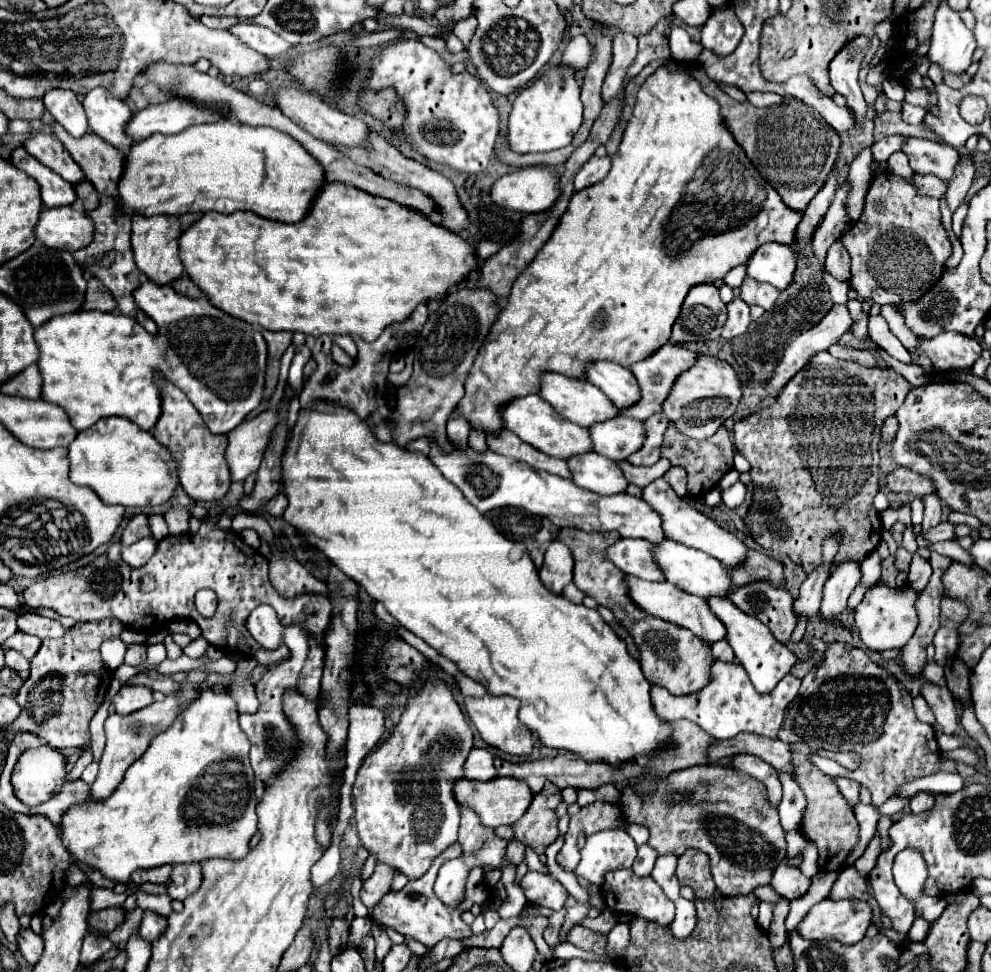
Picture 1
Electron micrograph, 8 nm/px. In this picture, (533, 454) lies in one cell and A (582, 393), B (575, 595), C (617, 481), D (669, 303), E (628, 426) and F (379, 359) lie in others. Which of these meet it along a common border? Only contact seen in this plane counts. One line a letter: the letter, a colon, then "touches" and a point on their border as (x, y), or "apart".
A: apart
B: apart
C: touches (568, 468)
D: touches (494, 432)
E: apart
F: apart

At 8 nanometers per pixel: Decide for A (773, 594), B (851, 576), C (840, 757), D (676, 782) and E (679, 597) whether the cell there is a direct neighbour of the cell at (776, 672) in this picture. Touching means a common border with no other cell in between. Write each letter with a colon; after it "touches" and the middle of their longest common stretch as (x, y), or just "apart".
A: touches (758, 619)
B: apart
C: apart
D: apart
E: touches (716, 617)

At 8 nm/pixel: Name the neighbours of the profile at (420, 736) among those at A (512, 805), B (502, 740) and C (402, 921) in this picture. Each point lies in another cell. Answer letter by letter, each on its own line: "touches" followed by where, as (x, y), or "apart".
A: touches (453, 793)
B: touches (467, 717)
C: touches (433, 861)

